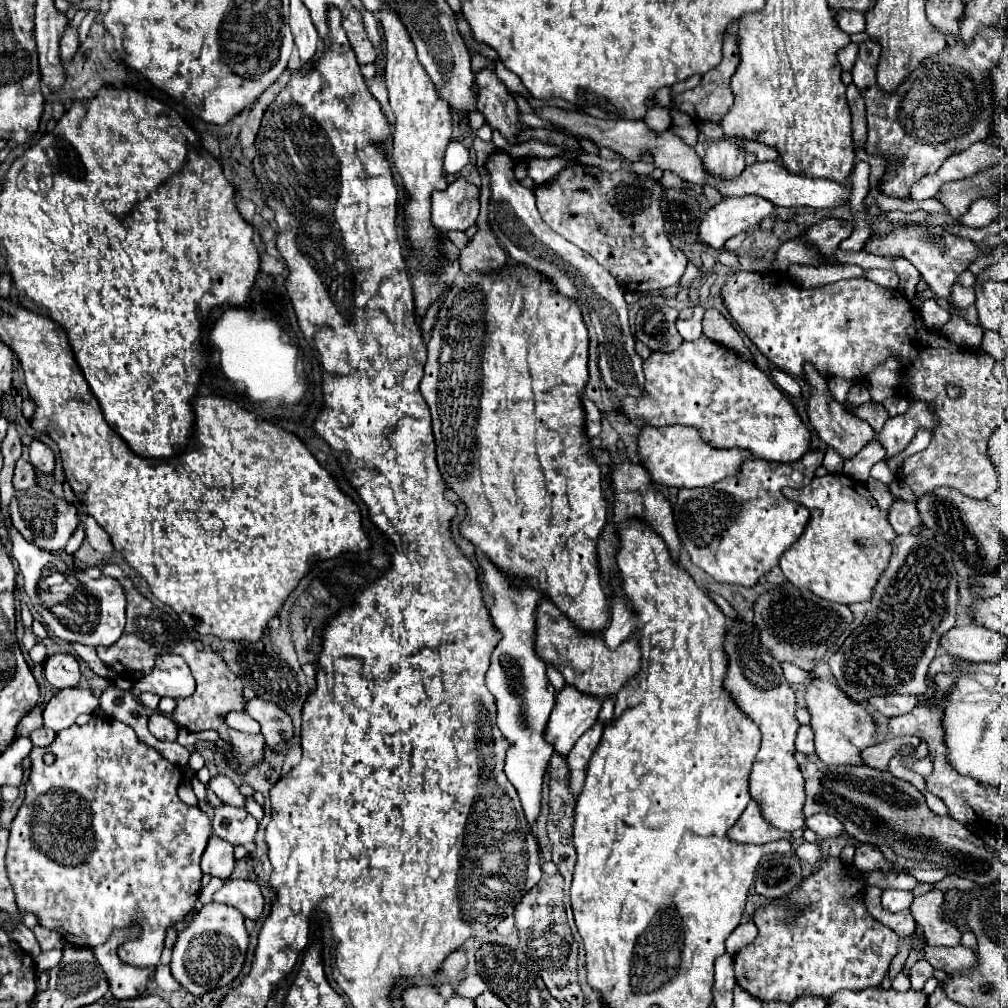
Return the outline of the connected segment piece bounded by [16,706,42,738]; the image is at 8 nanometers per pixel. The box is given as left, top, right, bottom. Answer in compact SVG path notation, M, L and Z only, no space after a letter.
M36 706L32 712L24 716L24 720L20 720L20 726L16 726L16 738L28 736L34 728L40 728L40 726L42 726L42 706Z

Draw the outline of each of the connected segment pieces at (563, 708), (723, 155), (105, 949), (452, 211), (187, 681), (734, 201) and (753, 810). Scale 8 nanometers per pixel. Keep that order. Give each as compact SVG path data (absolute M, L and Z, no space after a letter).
M566 686L556 696L556 706L552 708L546 740L554 746L554 752L568 756L576 740L596 724L600 712L600 700L578 692L572 686Z
M724 138L720 142L712 142L702 158L702 164L708 176L720 180L732 180L740 176L744 166L744 152L738 146L738 138Z
M108 944L92 948L96 960L106 972L110 982L110 992L116 998L140 998L148 990L148 982L154 976L154 968L136 968L134 964L124 964L116 950Z
M462 178L454 180L446 190L432 194L432 224L442 232L474 226L478 210L478 188Z
M160 656L156 660L154 670L138 680L140 692L152 692L158 696L170 696L170 698L186 698L194 692L194 678L190 674L188 664L180 656Z
M760 196L724 198L702 218L698 238L704 246L722 248L728 238L752 230L764 216L770 216L772 208L774 206Z
M750 802L740 820L728 830L728 840L738 844L768 844L782 838L786 838L786 832L764 824L756 802Z

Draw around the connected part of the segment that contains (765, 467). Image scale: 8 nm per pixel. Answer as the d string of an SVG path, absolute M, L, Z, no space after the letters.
M816 450L806 452L798 462L792 462L792 464L776 464L776 462L750 458L742 464L740 478L726 478L708 488L692 488L692 490L682 488L678 492L678 502L674 506L674 520L676 520L678 536L682 538L682 544L688 550L692 562L698 568L702 568L706 574L710 574L716 582L738 584L746 588L754 586L774 566L778 566L778 560L784 554L784 550L790 548L800 538L808 522L810 512L796 502L786 500L780 490L784 486L802 488L810 484L816 468L822 464L822 458L824 454Z

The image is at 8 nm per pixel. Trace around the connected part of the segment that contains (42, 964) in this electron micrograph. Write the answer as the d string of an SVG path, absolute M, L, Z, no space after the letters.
M48 950L48 952L42 952L34 962L38 970L50 970L56 964L60 964L60 956L62 956L62 950Z

